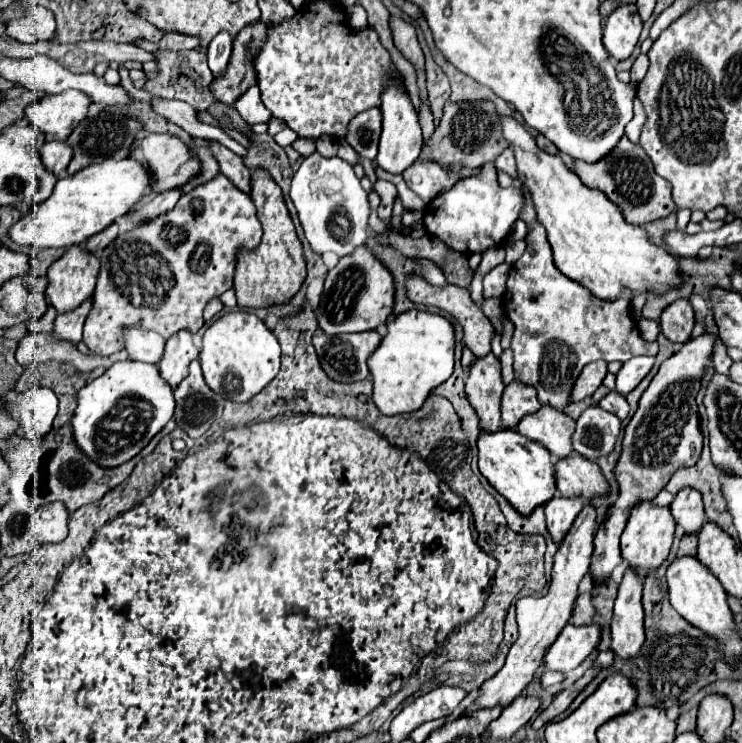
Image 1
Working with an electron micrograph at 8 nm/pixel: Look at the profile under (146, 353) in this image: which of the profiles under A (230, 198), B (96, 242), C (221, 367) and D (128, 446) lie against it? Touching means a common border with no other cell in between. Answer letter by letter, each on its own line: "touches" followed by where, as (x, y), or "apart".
A: touches (141, 329)
B: apart
C: apart
D: touches (143, 361)

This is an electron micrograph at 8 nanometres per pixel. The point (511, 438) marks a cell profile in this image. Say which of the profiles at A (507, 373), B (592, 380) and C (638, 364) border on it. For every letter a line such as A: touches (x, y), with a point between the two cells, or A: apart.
A: apart
B: apart
C: apart

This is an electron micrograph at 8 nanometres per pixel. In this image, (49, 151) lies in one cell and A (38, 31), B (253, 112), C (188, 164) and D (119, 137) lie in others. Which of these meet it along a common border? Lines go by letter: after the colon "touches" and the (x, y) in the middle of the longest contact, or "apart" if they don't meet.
A: apart
B: apart
C: apart
D: touches (71, 156)

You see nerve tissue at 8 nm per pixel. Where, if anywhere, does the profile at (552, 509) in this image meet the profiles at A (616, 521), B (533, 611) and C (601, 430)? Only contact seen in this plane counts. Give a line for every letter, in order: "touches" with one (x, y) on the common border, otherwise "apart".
A: apart
B: touches (571, 525)
C: apart

